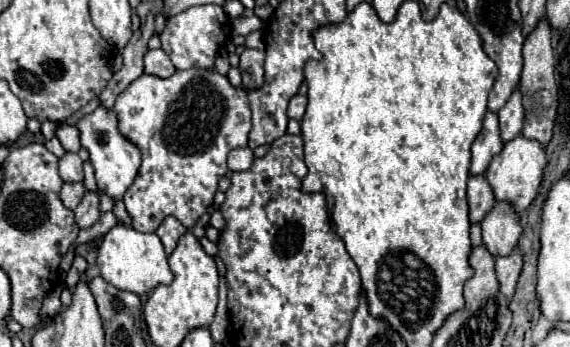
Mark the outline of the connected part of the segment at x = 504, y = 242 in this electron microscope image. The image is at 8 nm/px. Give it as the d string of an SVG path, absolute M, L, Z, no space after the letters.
M497 202L481 222L481 234L483 246L489 250L493 258L509 256L517 246L521 224L507 202Z

